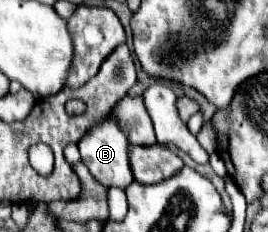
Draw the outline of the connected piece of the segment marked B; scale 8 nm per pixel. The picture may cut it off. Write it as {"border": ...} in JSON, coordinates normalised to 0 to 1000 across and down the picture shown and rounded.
{"border":[[[399,500],[369,543],[422,543],[422,578],[384,552],[347,552],[347,569],[332,560],[295,603],[302,690],[369,793],[392,793],[399,810],[474,810],[496,784],[496,750],[474,690],[481,603],[414,517],[414,500]]]}

